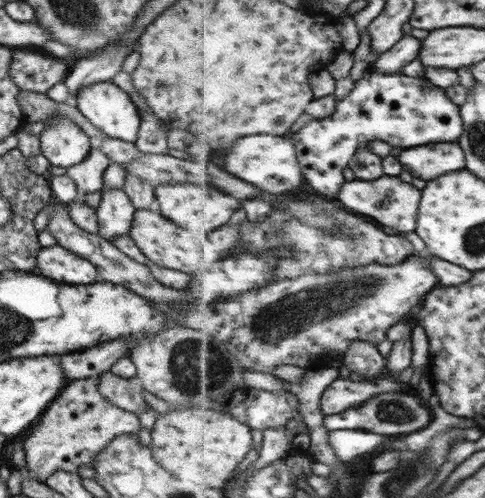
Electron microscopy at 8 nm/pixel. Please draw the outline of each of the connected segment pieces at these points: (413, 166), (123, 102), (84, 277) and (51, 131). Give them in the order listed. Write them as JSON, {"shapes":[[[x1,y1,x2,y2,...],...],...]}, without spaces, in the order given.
{"shapes":[[[459,142,433,143,422,148,406,150,402,156,406,170,422,180,436,180,450,172,461,172,468,167,466,150]],[[112,81,94,82,76,94,78,110,93,124,102,134,110,138,120,138,126,142,136,143,140,126,140,115,136,105,128,96,128,93,114,84]],[[56,244,38,251,37,273,55,282,88,285,96,282,98,272,89,261]],[[52,114,46,120,48,126,39,135,41,151,45,158,48,158,51,166,60,168,70,168,81,164,91,152,93,141,83,132,83,130,70,118,65,115]]]}

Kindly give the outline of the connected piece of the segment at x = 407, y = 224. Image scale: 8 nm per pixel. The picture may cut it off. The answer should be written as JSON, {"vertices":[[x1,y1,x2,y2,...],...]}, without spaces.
{"vertices":[[382,176,374,182,366,182,356,179,342,188,340,200,348,208,360,215,371,217,381,226,389,226,406,235,408,232,416,232,418,228,418,216,420,216,420,204,422,204,422,190,414,184,404,182,400,176]]}

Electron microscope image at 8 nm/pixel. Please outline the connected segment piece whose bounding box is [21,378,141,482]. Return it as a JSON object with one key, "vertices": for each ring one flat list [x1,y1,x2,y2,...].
{"vertices":[[97,378,67,382,64,389,38,418,37,425,33,427,22,436,21,444,25,452,26,467,28,467,26,476,40,482,48,482,48,478,58,470,77,474,80,468,94,468,96,454,100,454,102,448,106,448,116,436,120,434,138,435,141,429,140,421,134,412,118,408,104,398,104,395,98,391]]}

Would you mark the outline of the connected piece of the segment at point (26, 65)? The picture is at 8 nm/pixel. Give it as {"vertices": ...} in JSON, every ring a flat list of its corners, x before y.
{"vertices":[[24,47,12,49,10,75,12,81,22,91,46,93,50,87,63,82,68,72,68,66,60,60,45,53]]}

